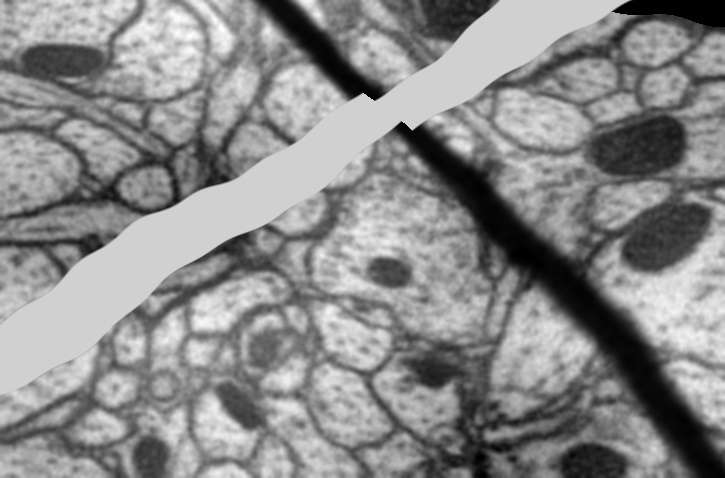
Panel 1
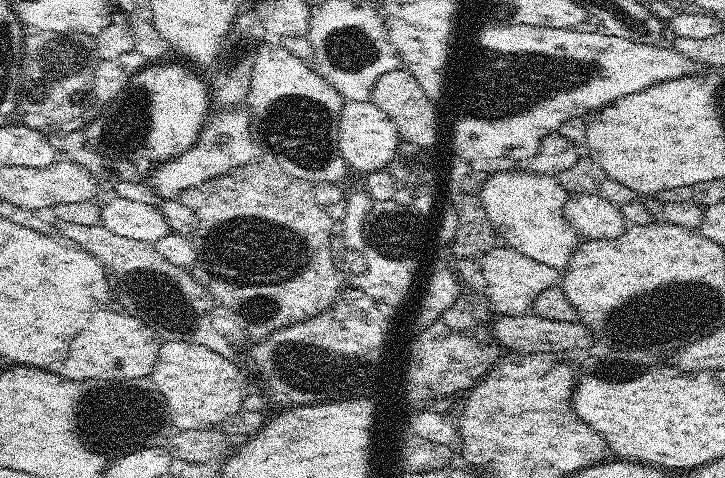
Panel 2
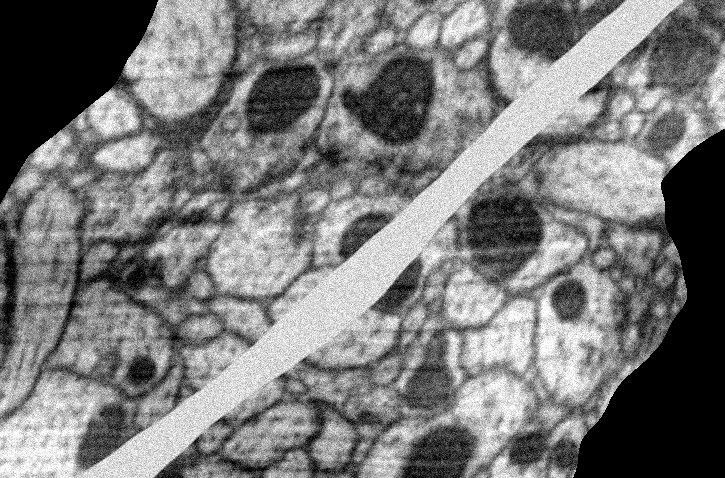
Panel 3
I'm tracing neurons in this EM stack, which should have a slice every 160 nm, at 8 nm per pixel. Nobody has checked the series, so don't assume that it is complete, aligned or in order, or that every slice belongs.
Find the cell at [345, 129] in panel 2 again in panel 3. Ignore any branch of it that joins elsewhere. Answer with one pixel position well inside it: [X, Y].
[469, 300]

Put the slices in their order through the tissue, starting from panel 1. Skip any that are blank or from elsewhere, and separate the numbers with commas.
1, 3, 2

